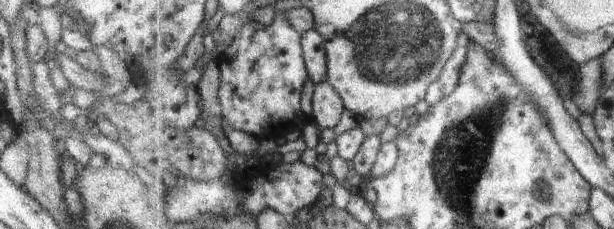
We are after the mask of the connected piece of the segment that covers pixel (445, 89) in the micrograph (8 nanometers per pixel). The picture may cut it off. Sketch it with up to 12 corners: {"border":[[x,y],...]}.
{"border":[[464,32],[443,77],[427,92],[430,106],[460,88],[472,43]]}

